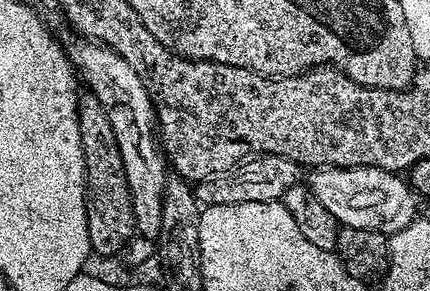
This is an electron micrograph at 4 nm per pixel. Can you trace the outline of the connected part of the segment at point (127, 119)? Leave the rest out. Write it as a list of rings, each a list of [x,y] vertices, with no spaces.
[[[73,37],[63,50],[76,74],[83,80],[88,90],[103,105],[107,117],[111,121],[111,129],[115,129],[117,146],[121,148],[121,165],[125,169],[127,185],[131,193],[133,206],[133,225],[138,236],[156,240],[160,233],[161,214],[167,161],[159,150],[159,139],[155,134],[155,112],[153,100],[149,98],[149,90],[145,82],[135,73],[135,69],[123,57],[96,41],[84,37]]]

